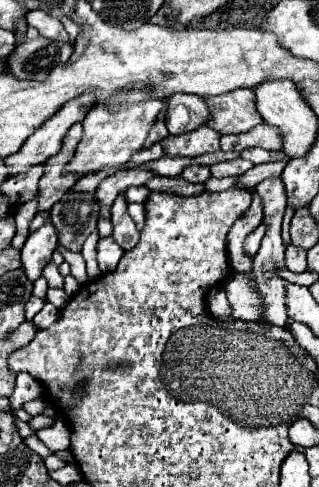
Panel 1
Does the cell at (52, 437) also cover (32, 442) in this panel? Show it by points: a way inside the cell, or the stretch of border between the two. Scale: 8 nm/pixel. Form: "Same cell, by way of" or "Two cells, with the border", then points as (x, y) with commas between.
Two cells, with the border (36, 436), (40, 439), (40, 441), (44, 442), (44, 445), (48, 446), (48, 449), (52, 451), (52, 454)

